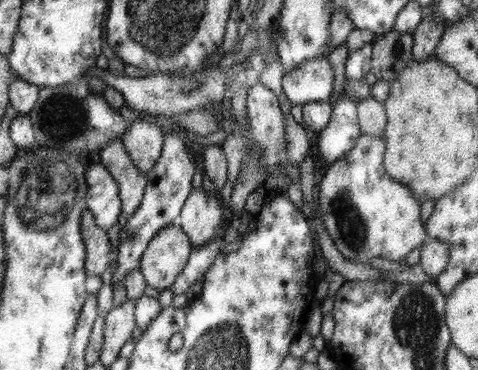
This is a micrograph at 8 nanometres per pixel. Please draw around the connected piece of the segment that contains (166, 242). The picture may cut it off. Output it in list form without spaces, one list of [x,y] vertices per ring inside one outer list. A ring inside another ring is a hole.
[[[166,226],[143,251],[139,270],[150,287],[168,289],[184,271],[193,250],[191,238],[180,226]]]

